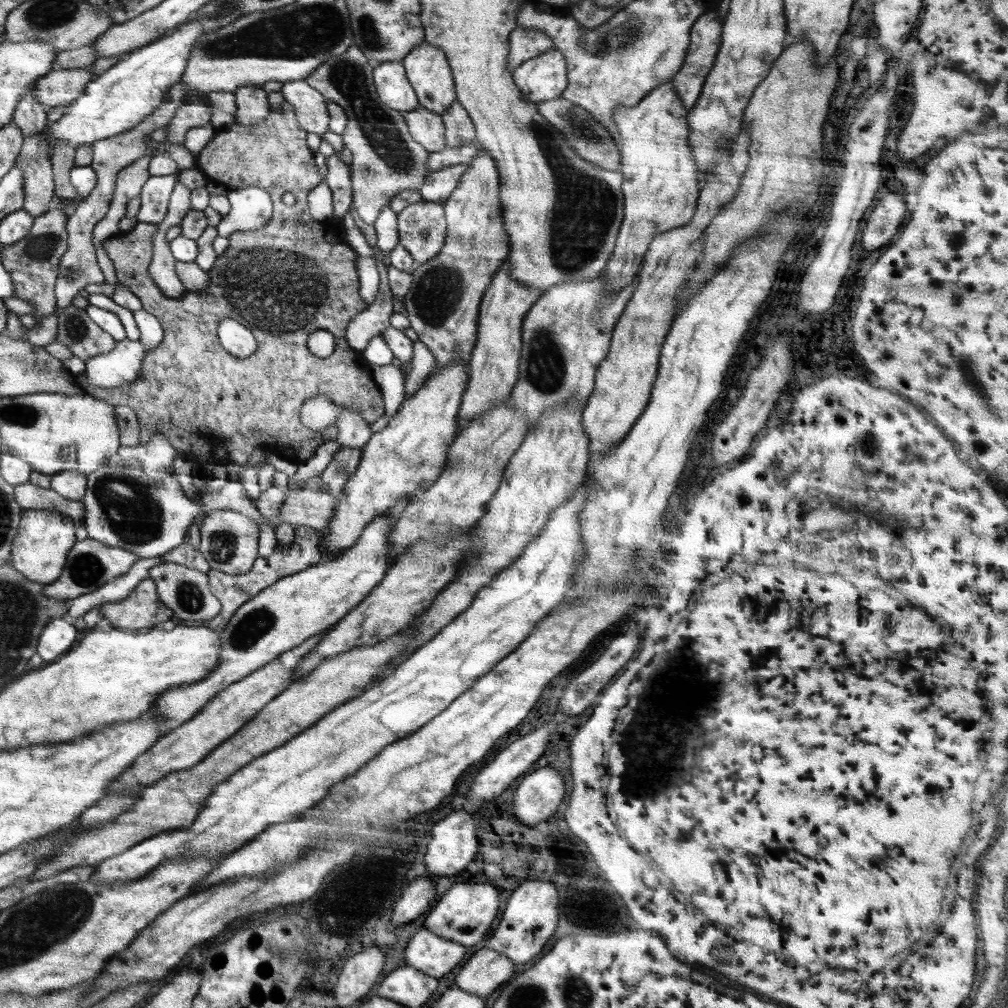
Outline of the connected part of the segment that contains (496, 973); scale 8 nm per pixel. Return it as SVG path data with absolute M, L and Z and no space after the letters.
M484 947L462 966L456 976L456 987L470 994L488 996L512 974L514 963L507 956Z

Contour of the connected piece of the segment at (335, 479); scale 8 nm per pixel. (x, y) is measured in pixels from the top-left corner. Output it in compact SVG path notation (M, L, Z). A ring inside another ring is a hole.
M342 447L332 457L332 460L320 474L320 478L325 484L325 489L328 490L332 496L341 496L343 486L350 478L350 475L354 474L354 471L358 468L360 459L361 449L350 447Z

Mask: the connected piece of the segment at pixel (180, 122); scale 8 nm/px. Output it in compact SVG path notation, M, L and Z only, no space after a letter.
M191 101L176 109L175 115L165 126L168 144L183 144L185 134L194 127L210 126L211 110L205 101Z

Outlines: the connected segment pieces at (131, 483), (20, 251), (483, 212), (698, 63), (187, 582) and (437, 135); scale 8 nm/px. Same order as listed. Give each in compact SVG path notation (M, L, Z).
M118 454L87 475L84 494L81 501L86 510L83 525L87 536L108 546L132 551L139 558L161 556L186 542L188 527L206 508L204 504L194 504L174 476L157 481L150 478L140 464L124 460Z
M66 204L54 205L47 213L36 217L33 229L20 241L5 246L1 250L2 262L13 278L14 295L30 303L36 311L32 316L36 318L36 326L42 322L43 316L52 314L56 310L55 283L58 277L60 259L68 246L66 222Z
M474 140L474 146L476 146L476 159L468 164L468 171L462 174L460 184L454 189L454 192L450 193L443 204L447 224L447 237L443 247L434 258L421 264L411 273L412 284L403 299L409 327L414 328L418 334L418 340L424 342L434 355L435 361L431 372L446 368L455 354L461 358L465 367L469 368L470 355L477 341L482 297L490 286L492 275L496 275L510 252L507 232L502 224L502 203L500 203L499 197L501 182L496 162L480 147L478 141Z
M717 10L704 13L693 25L689 34L689 45L686 49L680 70L671 78L671 83L684 108L690 110L702 92L703 82L714 64L719 46L722 42L722 20Z
M162 562L150 568L149 577L156 583L160 600L172 609L172 621L199 623L218 617L221 602L212 594L207 574L175 562Z
M418 108L404 114L411 138L430 154L446 149L445 126L440 113Z

